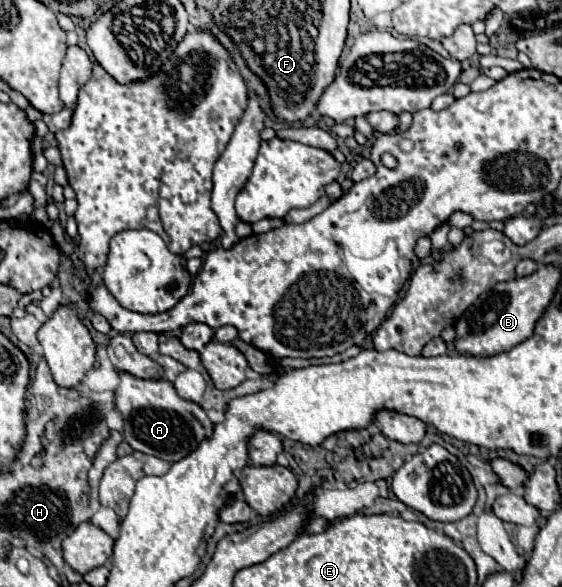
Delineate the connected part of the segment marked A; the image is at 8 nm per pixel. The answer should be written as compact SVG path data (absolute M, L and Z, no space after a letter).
M120 374L120 386L116 388L116 408L124 414L124 440L138 452L176 462L194 452L200 440L212 436L214 424L206 412L196 404L180 398L176 388L168 380L140 380L130 374Z

